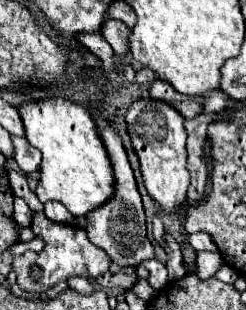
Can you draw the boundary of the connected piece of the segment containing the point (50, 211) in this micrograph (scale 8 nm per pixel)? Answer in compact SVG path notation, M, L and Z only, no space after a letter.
M47 202L45 216L53 222L59 222L59 224L75 224L75 218L71 218L71 212L59 202Z

